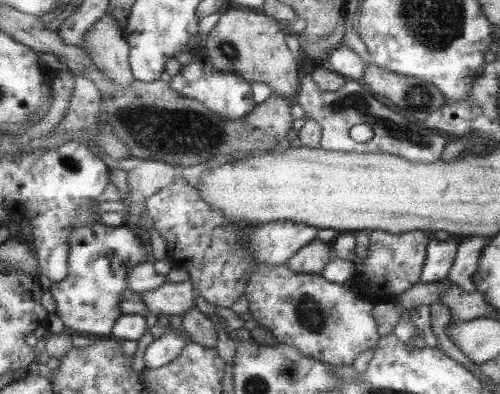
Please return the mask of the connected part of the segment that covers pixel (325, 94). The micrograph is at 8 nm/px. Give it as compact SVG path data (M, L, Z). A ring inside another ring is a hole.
M303 54L297 56L297 59L299 59L302 80L294 102L305 110L305 121L312 119L320 122L323 128L321 148L345 153L391 153L408 158L409 161L437 161L439 155L442 155L445 139L440 134L435 135L435 131L431 131L431 128L425 131L424 122L411 123L411 135L409 135L409 121L405 116L399 115L399 111L393 111L385 107L379 99L375 99L362 81L348 80L341 89L322 90L311 76L313 63ZM359 123L367 123L373 129L374 136L368 142L358 143L351 139L351 127Z

